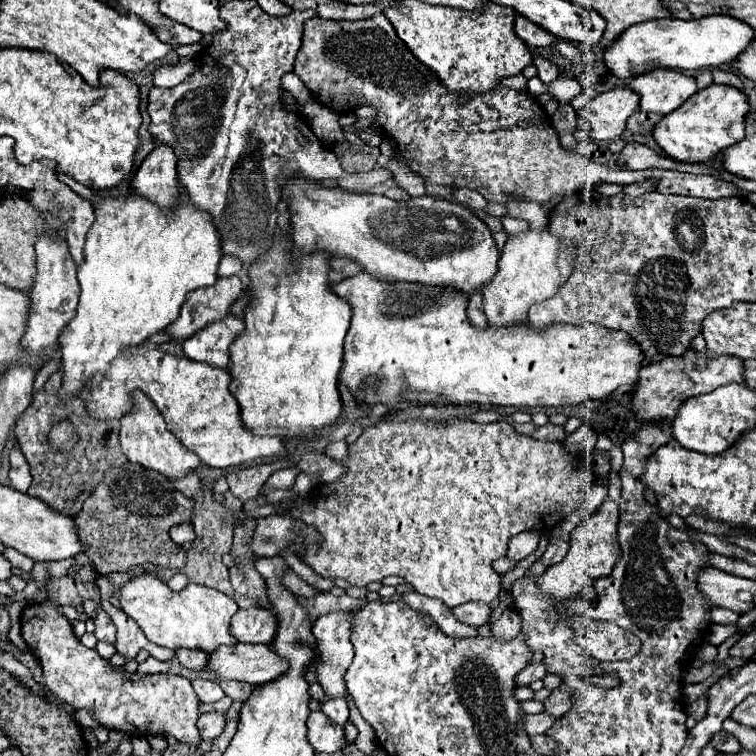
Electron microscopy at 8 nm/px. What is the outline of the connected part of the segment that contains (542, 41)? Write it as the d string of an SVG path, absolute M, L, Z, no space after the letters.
M516 15L516 23L514 23L514 29L518 33L518 37L528 43L530 47L548 47L556 41L556 37L552 33L548 33L546 29L530 23L526 17L522 15Z

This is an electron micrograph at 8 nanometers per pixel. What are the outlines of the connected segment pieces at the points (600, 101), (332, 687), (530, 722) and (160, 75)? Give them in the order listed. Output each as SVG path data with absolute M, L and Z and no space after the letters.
M628 87L600 93L586 105L584 111L578 113L578 127L584 129L586 133L590 133L590 137L596 139L596 141L618 139L624 133L624 129L626 129L626 119L638 109L638 103L640 103L640 95L634 93Z
M332 611L332 613L318 617L312 627L312 633L318 639L318 651L320 651L320 663L318 663L316 671L318 671L320 685L324 687L324 693L328 699L334 695L346 695L344 673L354 659L354 647L350 643L352 621L354 621L354 611Z
M538 713L538 715L526 715L524 717L524 731L528 735L540 735L540 733L546 733L552 725L554 725L554 717L550 715L544 715L544 713Z
M196 61L176 63L176 65L162 65L154 71L154 85L156 87L176 87L180 85L192 71L196 69Z

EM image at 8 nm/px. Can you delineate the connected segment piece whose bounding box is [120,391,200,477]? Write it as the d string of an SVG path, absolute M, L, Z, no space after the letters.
M134 391L132 399L134 407L120 419L120 445L128 461L136 461L142 467L154 469L166 477L184 477L188 471L200 467L200 459L194 453L186 451L186 447L182 447L178 439L166 429L166 423L156 405L142 391Z

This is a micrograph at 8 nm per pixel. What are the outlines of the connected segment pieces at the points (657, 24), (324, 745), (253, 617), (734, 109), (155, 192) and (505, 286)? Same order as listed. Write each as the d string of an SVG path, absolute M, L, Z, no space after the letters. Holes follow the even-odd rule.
M726 15L702 17L698 21L680 21L664 17L658 21L646 21L630 25L622 35L604 51L606 67L620 79L638 77L642 73L666 67L666 69L704 69L732 63L746 43L754 37L754 29L742 21Z
M312 711L308 719L308 741L316 751L336 753L344 747L344 725L334 727L322 711ZM338 729L338 735L336 735Z
M248 607L238 609L232 617L230 633L240 643L272 643L276 635L276 617L270 609Z
M712 83L710 87L696 91L678 109L664 115L656 123L652 137L658 147L674 161L706 163L724 151L724 147L730 147L744 137L744 117L748 115L748 109L748 99L742 91Z
M158 145L140 165L136 175L132 177L130 185L132 191L144 195L144 199L154 201L160 209L172 211L176 205L176 197L180 195L182 187L176 181L176 159L174 151L166 145Z
M526 231L514 237L508 237L508 243L502 249L496 277L482 289L482 311L488 317L492 327L510 327L522 325L528 321L528 309L534 303L550 299L568 279L572 271L572 259L576 251L570 245L564 245L558 237L544 231Z

